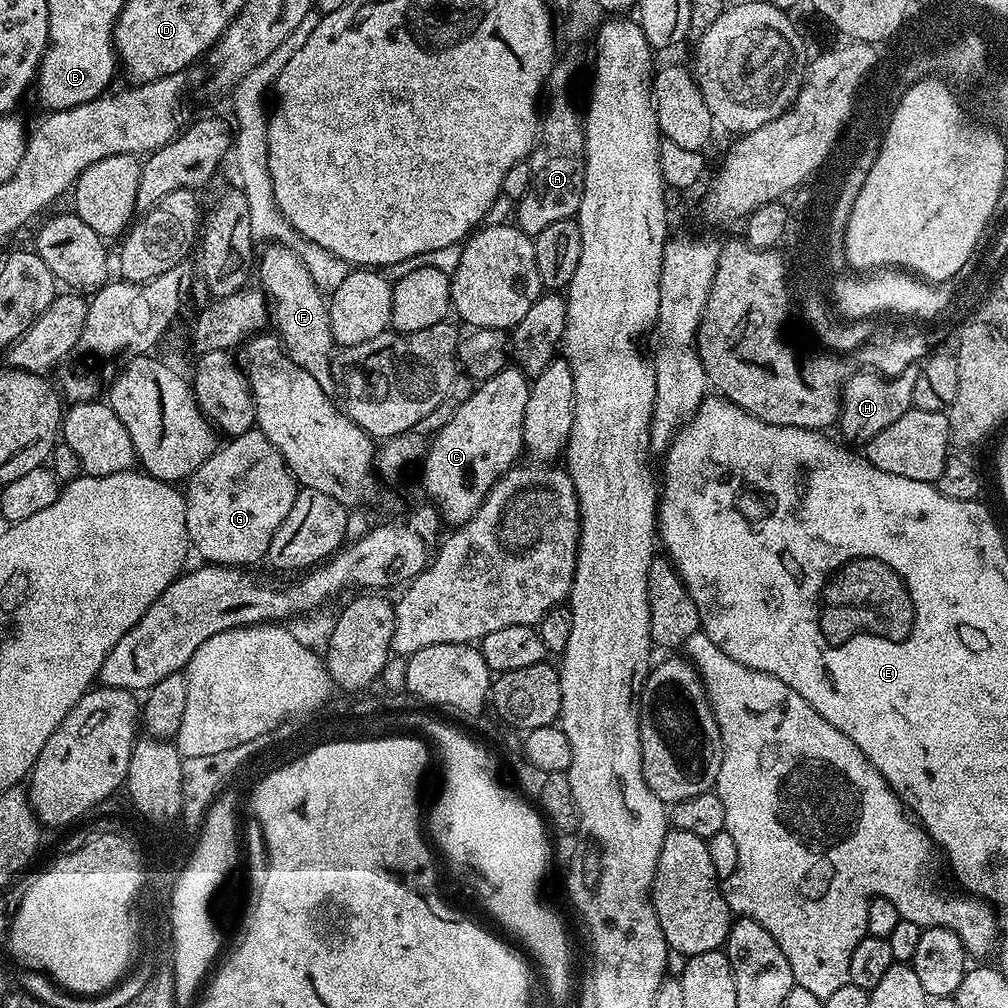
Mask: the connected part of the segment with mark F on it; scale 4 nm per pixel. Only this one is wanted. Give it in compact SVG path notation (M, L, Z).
M268 246L260 256L259 287L270 301L270 316L289 358L306 370L328 390L333 387L331 362L334 341L330 330L330 314L325 293L314 284L310 271L303 264L297 249L292 246Z

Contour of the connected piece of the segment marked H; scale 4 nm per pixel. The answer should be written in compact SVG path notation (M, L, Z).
M912 363L897 376L885 378L871 370L860 370L847 377L844 381L844 391L840 393L840 419L838 429L845 436L843 439L861 440L867 442L873 440L886 426L898 422L902 414L906 414L913 408L914 382L918 382L920 364Z

